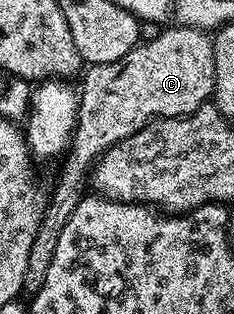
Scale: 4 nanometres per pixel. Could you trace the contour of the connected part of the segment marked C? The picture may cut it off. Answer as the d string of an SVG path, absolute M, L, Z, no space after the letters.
M188 25L164 27L156 39L135 45L129 53L122 55L122 59L114 63L88 65L83 70L79 81L76 130L72 133L70 148L59 162L61 163L60 174L56 177L56 186L52 189L52 198L49 199L48 206L43 206L40 226L34 235L28 265L24 268L24 289L28 291L35 291L42 287L46 279L46 270L50 267L50 259L54 259L54 247L58 243L58 235L62 235L62 227L66 227L70 215L74 215L74 207L82 203L86 195L84 181L86 185L94 164L103 157L107 149L122 143L122 139L134 135L154 119L188 117L198 107L209 104L210 98L216 92L212 37L205 30L191 29Z

